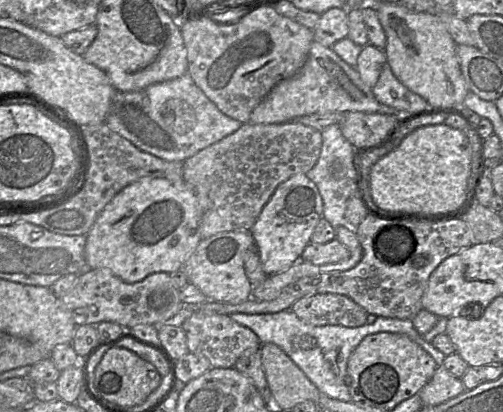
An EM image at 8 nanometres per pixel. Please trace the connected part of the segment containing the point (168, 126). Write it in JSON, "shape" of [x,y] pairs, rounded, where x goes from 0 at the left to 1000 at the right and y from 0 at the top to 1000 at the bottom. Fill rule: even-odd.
{"shape":[[[374,177],[280,218],[231,221],[209,301],[290,371],[360,393],[481,306],[479,296],[441,274]]]}

